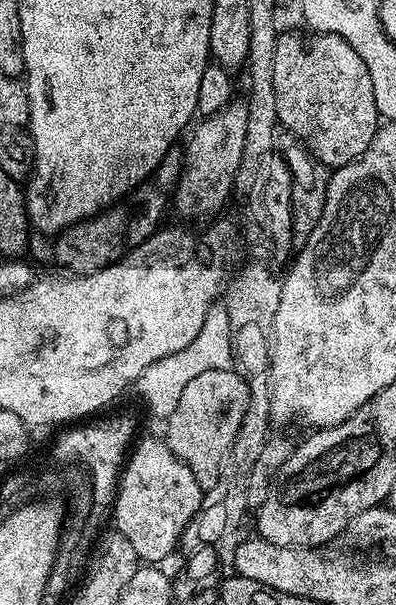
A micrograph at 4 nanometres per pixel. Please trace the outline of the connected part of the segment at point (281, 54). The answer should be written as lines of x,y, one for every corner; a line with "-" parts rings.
286,33
278,35
276,59
272,59
272,83
276,87
276,115
278,116
279,126
281,126
285,132
294,134
295,138
306,146
307,151
313,155
317,161
323,161
327,167
337,167
352,163
360,155
364,155
364,151
368,151
372,139
380,128
380,118
378,108
376,107
376,95
372,95
372,75
368,75
368,67
364,67
364,59
360,59
360,55
356,55
356,51
352,51
352,47
343,37
335,33
308,35

